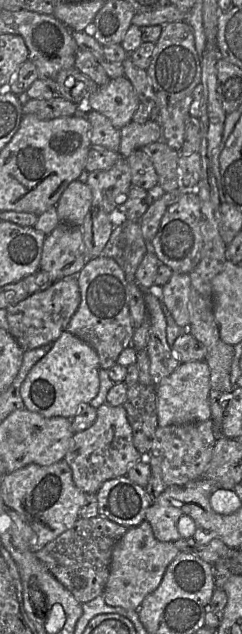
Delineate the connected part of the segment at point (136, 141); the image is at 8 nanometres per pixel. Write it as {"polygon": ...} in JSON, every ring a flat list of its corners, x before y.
{"polygon":[[149,119,145,123,131,121,120,129,119,153,127,158,134,150,145,148,152,142,162,139,161,127]]}

